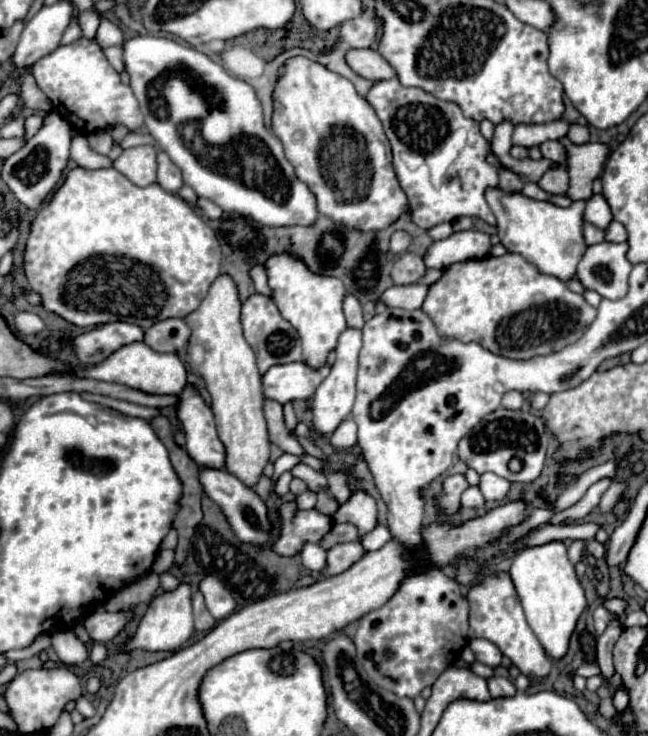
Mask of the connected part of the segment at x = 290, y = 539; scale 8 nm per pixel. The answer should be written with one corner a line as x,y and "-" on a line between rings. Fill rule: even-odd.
296,501
280,505
278,517
280,533
270,547
274,553
282,557
294,557
302,553
306,543
320,543
334,523
330,515
320,513
318,509
298,509

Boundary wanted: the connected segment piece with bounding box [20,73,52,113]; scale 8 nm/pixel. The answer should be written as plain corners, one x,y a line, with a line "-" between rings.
26,73
24,75
24,79
22,79
22,93
20,93
20,97
22,97
22,101
24,101
24,105
26,107
30,107
30,109
36,109
36,111
50,111
52,109
52,105
50,105
50,99
36,87
36,83
34,83
34,77
30,75
30,73

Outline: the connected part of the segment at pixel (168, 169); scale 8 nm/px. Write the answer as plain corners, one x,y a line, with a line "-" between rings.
158,151
158,185
170,193
178,193
182,187
182,173
164,151

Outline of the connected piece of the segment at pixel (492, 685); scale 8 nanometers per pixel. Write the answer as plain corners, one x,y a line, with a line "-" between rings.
490,677
487,680
488,689
492,697
512,697
516,691
505,691
505,685
512,685
512,683
506,683
506,679
502,677

